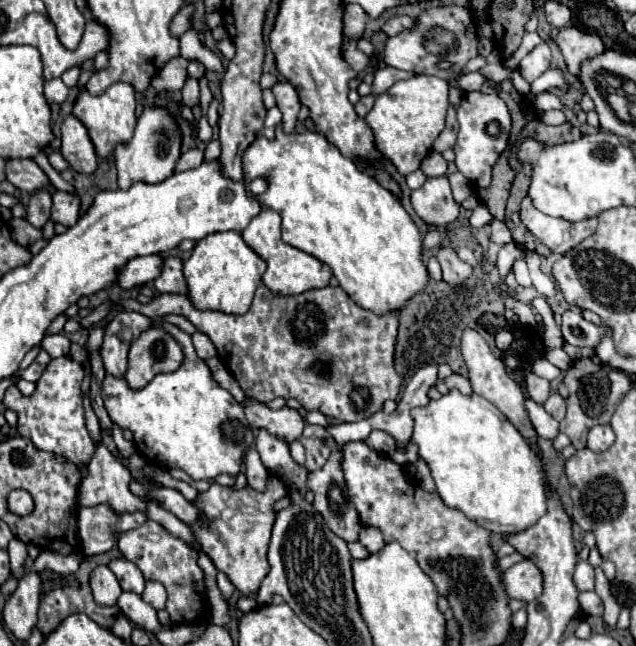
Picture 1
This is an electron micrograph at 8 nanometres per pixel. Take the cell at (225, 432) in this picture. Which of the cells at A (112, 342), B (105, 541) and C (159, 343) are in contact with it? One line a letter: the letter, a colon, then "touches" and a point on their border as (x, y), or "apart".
A: touches (115, 376)
B: apart
C: touches (160, 372)

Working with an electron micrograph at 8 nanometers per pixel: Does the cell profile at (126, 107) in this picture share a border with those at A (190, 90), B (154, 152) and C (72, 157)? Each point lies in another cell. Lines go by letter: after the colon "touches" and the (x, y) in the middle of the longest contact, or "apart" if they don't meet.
A: apart
B: touches (125, 141)
C: touches (88, 133)

